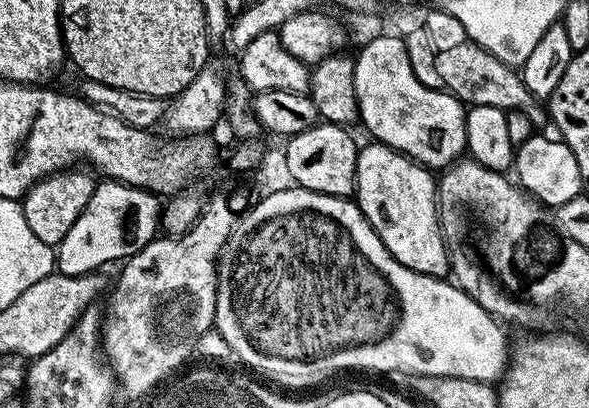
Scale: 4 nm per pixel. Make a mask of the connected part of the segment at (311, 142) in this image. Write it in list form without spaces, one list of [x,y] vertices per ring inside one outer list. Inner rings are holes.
[[[320,121],[313,128],[301,132],[297,136],[286,139],[287,146],[287,170],[291,173],[291,182],[300,186],[303,190],[321,192],[338,198],[351,198],[355,193],[355,173],[357,172],[357,156],[360,147],[355,146],[355,138],[352,131],[345,126],[335,126],[332,122]]]

